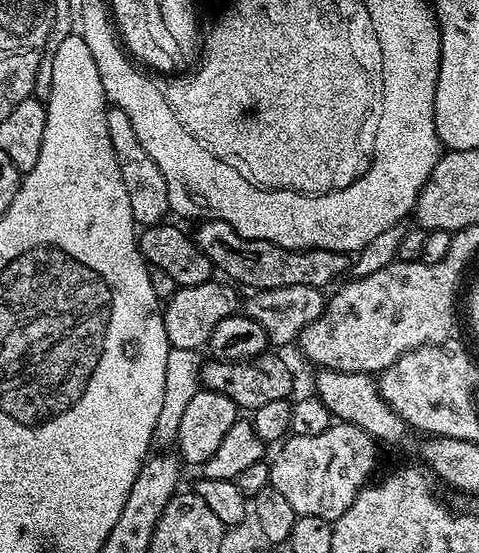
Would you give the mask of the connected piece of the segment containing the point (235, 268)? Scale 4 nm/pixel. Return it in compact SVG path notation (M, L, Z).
M216 218L200 221L196 226L199 227L193 230L195 246L209 256L212 267L218 273L220 270L224 279L240 287L251 286L252 291L272 290L293 284L327 288L330 282L338 283L349 270L348 255L342 250L286 250L269 240L241 236L229 224Z

